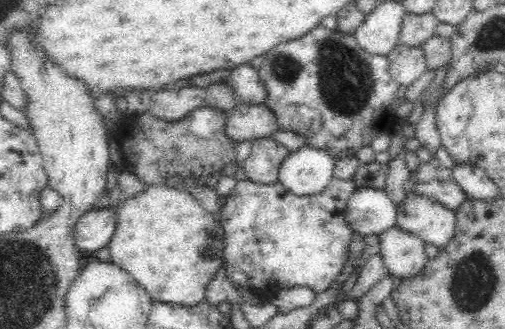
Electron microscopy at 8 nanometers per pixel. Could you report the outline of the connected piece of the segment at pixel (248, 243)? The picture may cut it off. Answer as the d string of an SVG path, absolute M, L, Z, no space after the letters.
M332 177L327 186L321 193L298 196L290 194L279 181L258 184L248 178L237 180L233 191L226 196L226 203L217 213L224 232L223 267L234 287L258 287L260 277L272 277L272 281L280 287L306 286L316 294L332 287L340 272L348 268L348 247L354 231L345 220L345 207L357 188L352 180L337 177Z

